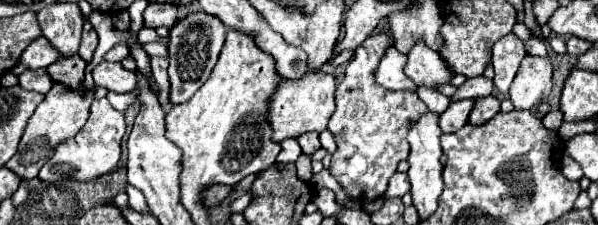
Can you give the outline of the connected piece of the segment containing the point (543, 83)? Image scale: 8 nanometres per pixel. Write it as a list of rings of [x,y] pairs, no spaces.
[[[525,56],[509,88],[509,100],[515,110],[535,110],[553,88],[553,68],[549,58]]]

